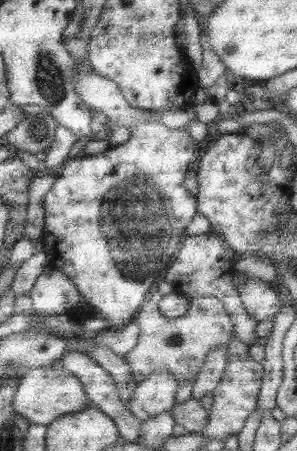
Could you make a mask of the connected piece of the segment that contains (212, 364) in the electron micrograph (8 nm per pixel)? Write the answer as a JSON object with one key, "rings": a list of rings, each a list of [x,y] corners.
{"rings":[[[220,346],[216,350],[210,351],[206,356],[196,382],[193,384],[191,398],[200,401],[206,394],[212,394],[215,388],[222,382],[226,370],[227,346]]]}

